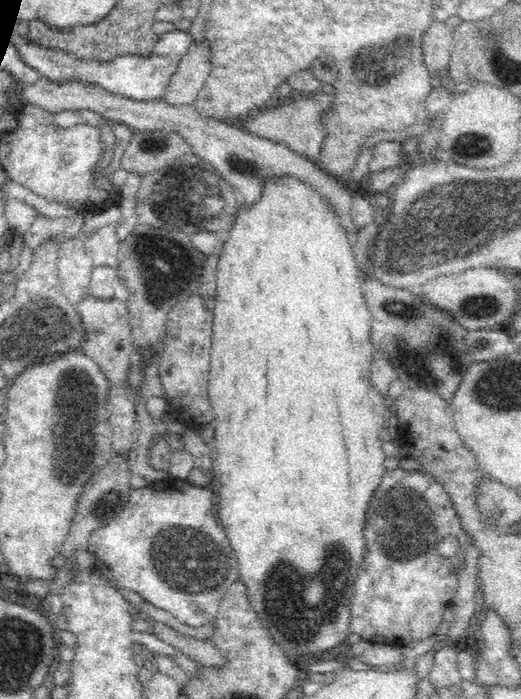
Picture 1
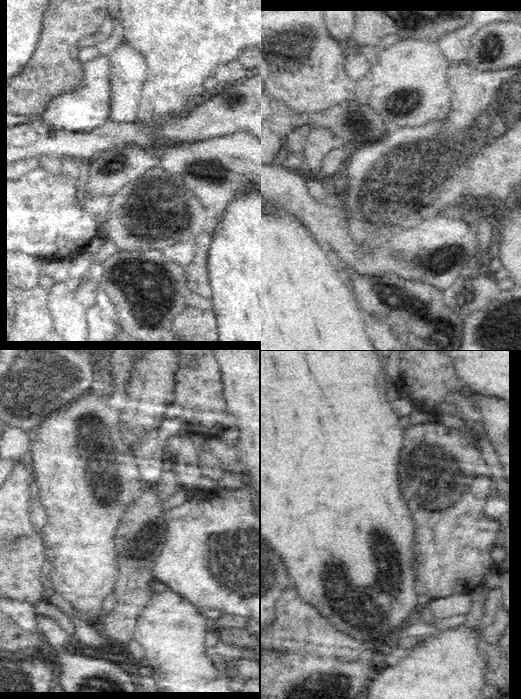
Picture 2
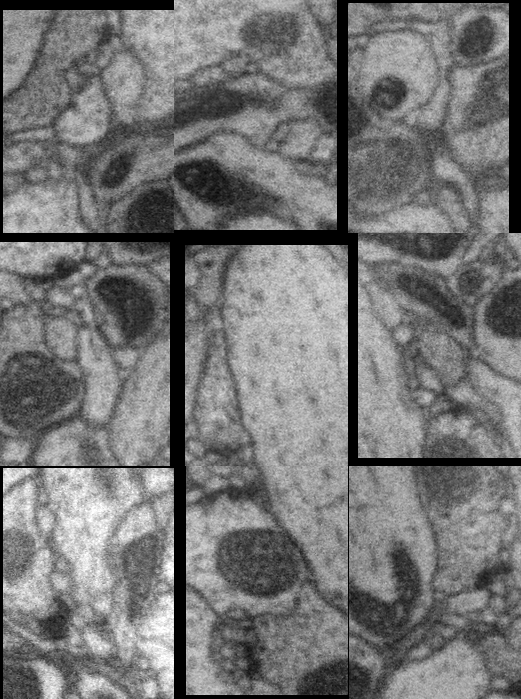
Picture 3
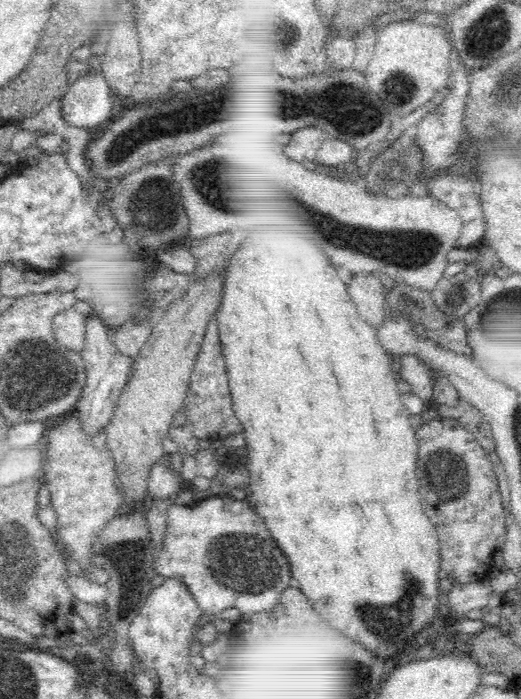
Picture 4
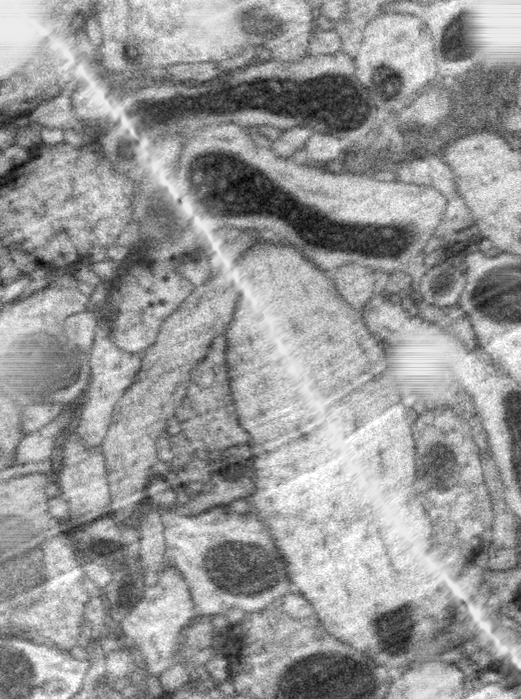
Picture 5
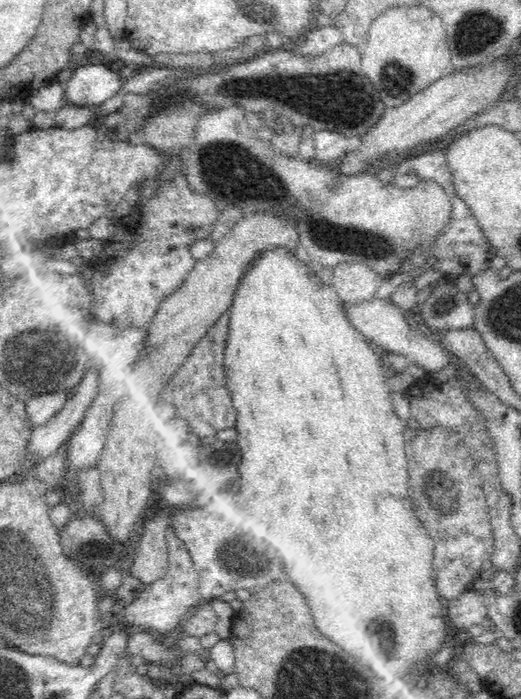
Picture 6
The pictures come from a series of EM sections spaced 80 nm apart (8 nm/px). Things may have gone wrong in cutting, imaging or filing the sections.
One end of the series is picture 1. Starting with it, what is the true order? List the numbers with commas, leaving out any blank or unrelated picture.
1, 2, 3, 4, 5, 6

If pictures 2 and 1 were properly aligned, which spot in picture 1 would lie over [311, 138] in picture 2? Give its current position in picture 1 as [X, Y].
[372, 151]

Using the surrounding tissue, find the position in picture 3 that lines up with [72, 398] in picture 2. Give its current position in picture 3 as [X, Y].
[70, 413]

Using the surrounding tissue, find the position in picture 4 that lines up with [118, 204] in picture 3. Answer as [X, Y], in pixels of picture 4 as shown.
[115, 194]

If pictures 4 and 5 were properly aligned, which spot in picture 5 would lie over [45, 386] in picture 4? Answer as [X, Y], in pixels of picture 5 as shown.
[54, 381]

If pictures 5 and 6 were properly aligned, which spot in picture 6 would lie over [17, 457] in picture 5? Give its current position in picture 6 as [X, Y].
[15, 466]

